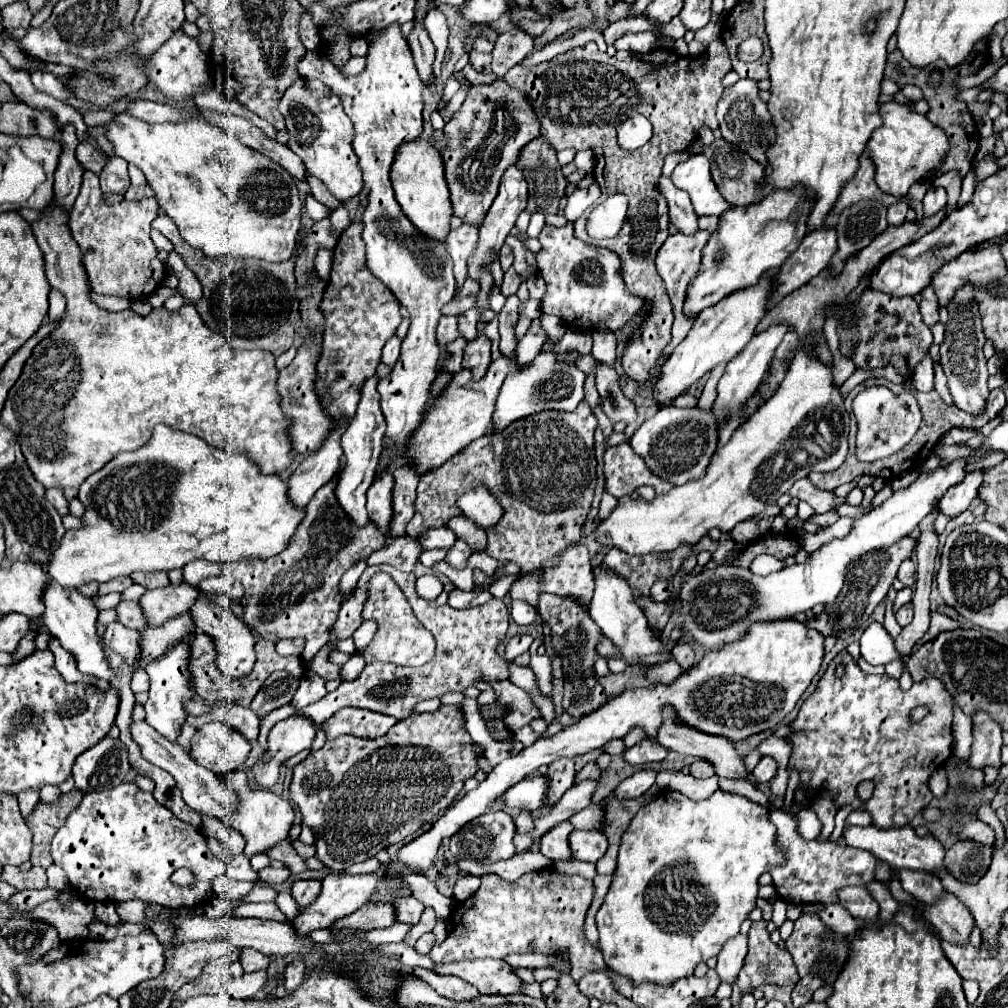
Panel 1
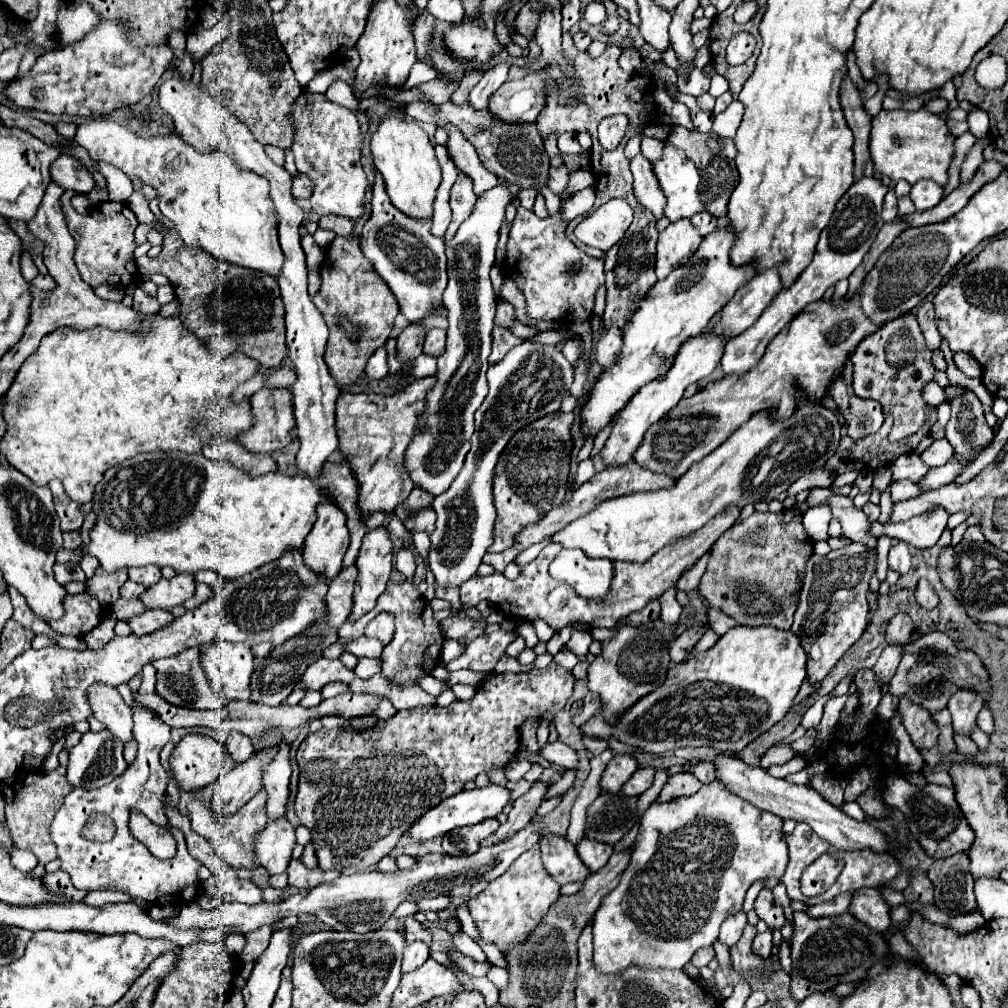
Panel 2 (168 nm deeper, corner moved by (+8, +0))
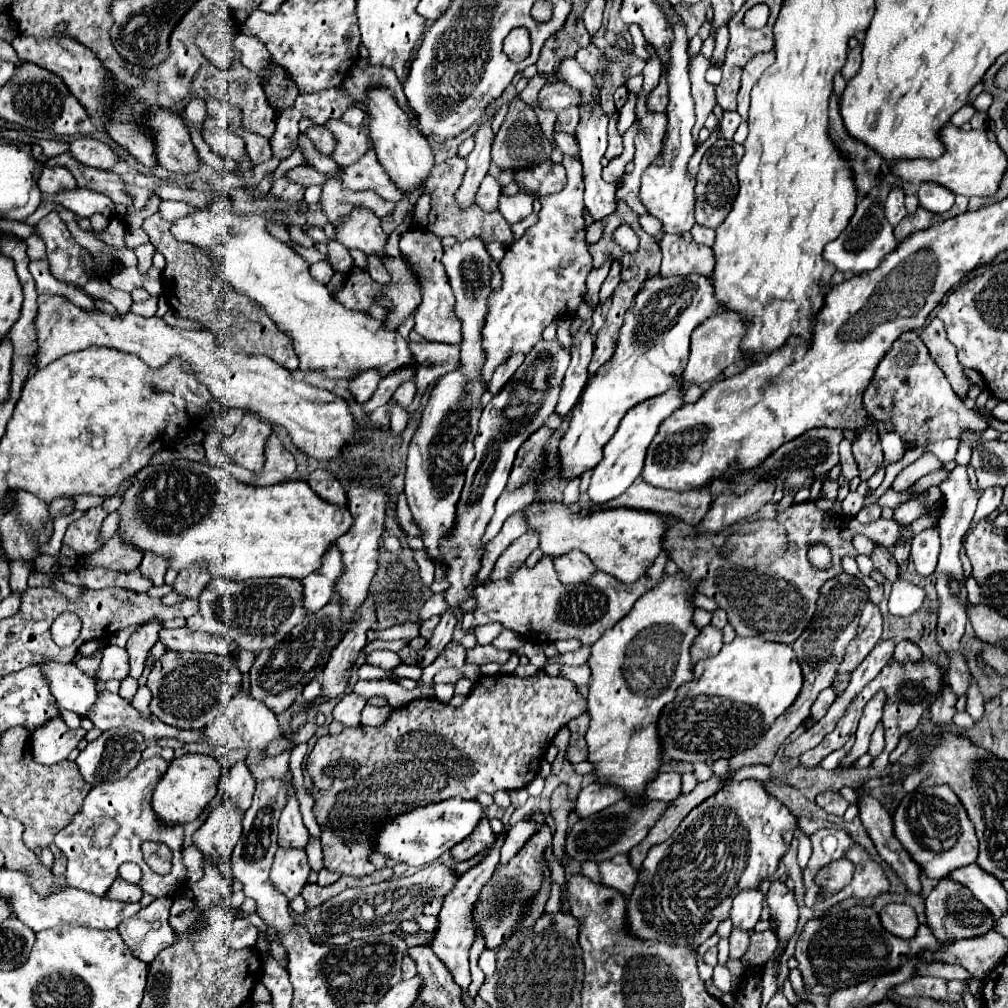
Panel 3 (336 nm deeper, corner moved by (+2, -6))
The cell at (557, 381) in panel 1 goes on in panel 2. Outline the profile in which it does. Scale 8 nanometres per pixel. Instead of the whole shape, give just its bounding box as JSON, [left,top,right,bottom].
[430,342,574,586]

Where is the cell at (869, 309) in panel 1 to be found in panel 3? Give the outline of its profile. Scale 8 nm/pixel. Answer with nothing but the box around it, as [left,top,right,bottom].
[864,332,988,448]

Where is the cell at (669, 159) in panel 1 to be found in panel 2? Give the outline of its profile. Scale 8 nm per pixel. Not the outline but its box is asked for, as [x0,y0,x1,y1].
[641,139,664,163]

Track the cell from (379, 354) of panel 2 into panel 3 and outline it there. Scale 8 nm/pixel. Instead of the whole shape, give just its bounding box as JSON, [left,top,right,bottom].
[348,370,380,404]

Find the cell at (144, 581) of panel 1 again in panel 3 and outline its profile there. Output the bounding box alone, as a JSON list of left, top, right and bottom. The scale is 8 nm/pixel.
[140,552,170,586]

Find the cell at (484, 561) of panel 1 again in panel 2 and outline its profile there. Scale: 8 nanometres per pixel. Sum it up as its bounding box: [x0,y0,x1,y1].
[484,460,674,572]

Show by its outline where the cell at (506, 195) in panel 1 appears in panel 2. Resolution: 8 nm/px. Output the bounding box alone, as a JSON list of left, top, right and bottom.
[406,184,512,496]

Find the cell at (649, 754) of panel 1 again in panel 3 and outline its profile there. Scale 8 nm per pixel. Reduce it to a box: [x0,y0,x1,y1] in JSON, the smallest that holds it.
[574,782,624,818]

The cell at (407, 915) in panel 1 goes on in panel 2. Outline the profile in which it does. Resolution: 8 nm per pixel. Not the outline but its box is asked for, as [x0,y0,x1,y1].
[404,916,432,946]

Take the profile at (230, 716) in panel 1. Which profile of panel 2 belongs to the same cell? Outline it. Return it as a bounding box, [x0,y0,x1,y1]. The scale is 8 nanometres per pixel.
[226,732,254,762]

